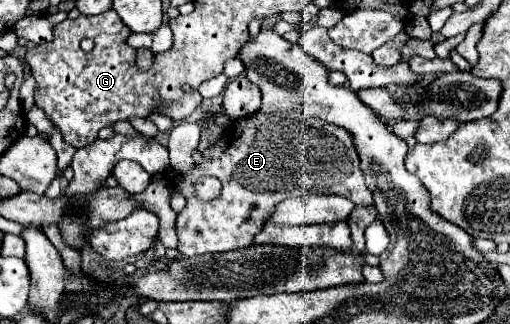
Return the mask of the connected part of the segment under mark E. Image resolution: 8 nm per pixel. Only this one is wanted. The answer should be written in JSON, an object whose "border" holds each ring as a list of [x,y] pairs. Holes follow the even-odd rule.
{"border":[[[279,110],[275,114],[255,112],[247,118],[239,118],[227,128],[221,140],[207,150],[203,150],[203,162],[195,164],[187,174],[167,170],[163,180],[177,190],[186,199],[185,210],[177,216],[177,234],[179,234],[179,252],[183,256],[197,256],[205,252],[229,252],[253,244],[253,236],[263,228],[263,218],[275,210],[275,206],[287,198],[303,194],[339,194],[351,198],[357,206],[371,206],[373,194],[365,184],[365,176],[359,166],[359,154],[351,132],[341,126],[323,122],[321,118],[295,114],[295,110]],[[201,176],[215,176],[223,184],[219,198],[211,202],[199,202],[193,198],[193,180]]]}

